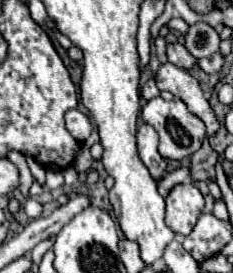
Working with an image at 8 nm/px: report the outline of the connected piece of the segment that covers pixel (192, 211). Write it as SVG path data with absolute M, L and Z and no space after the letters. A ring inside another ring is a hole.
M181 183L167 195L165 221L177 235L189 235L203 211L203 195L193 183Z

